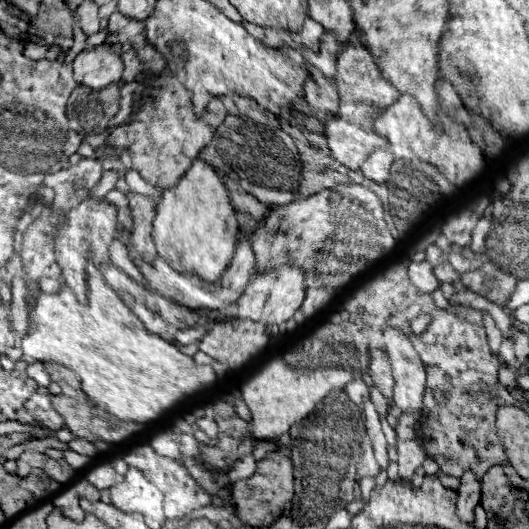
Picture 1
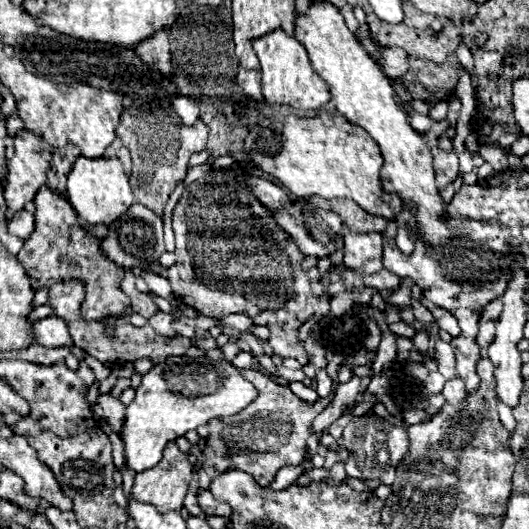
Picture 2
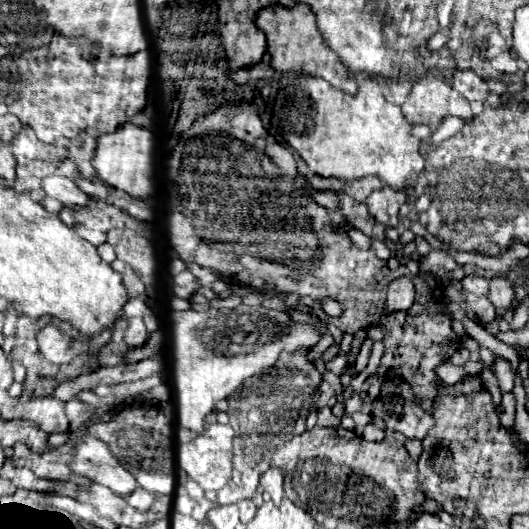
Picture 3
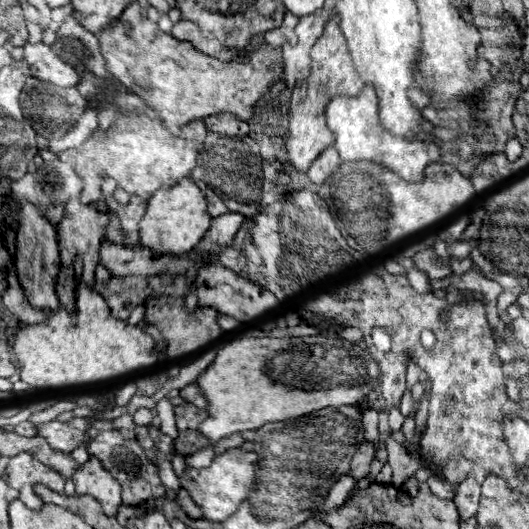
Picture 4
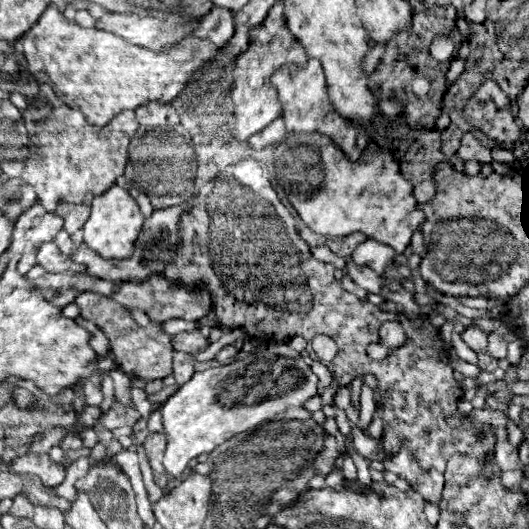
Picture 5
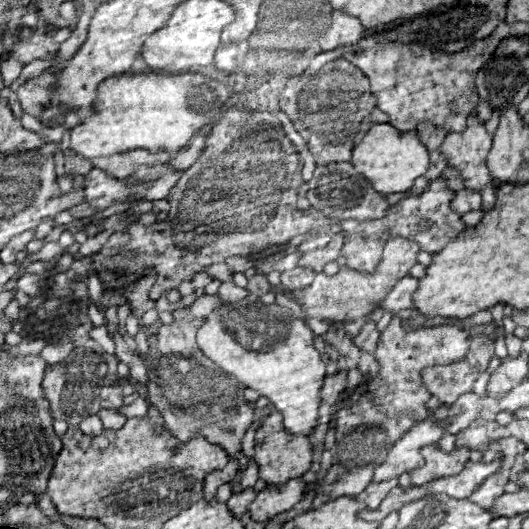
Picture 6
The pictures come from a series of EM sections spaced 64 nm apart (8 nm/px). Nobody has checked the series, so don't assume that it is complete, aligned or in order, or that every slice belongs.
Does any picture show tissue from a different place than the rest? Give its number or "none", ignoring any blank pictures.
none

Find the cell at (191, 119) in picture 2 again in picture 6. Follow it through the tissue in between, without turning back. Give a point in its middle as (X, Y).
(413, 84)

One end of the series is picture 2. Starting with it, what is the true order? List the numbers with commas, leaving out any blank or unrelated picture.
2, 6, 3, 5, 4, 1

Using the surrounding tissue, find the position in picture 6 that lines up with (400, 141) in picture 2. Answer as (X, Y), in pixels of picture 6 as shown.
(77, 75)

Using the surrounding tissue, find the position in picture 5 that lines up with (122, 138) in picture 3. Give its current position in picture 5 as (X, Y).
(107, 197)

